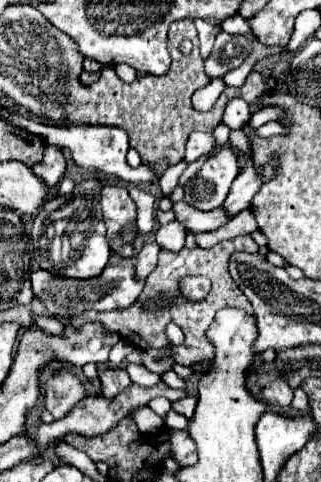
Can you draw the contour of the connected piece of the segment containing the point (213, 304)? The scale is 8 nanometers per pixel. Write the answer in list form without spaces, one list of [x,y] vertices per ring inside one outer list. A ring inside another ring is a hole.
[[[244,235],[244,237],[230,239],[230,241],[222,241],[222,243],[214,245],[212,249],[200,249],[200,247],[188,249],[188,247],[184,247],[178,253],[160,251],[156,269],[148,275],[144,291],[140,293],[138,301],[130,309],[114,309],[114,311],[104,311],[104,313],[84,311],[76,317],[62,317],[62,323],[78,329],[84,323],[98,321],[98,323],[102,323],[104,329],[118,333],[120,337],[124,337],[126,341],[130,341],[138,349],[170,349],[172,357],[178,357],[182,353],[182,361],[176,361],[178,365],[190,367],[196,361],[212,361],[214,347],[206,341],[206,329],[210,327],[214,313],[222,307],[236,307],[236,309],[246,309],[248,313],[252,313],[248,299],[238,289],[238,285],[234,285],[234,279],[228,273],[228,259],[234,251],[258,253],[258,245],[254,243],[254,239],[250,235]],[[188,275],[204,275],[212,281],[212,291],[208,293],[208,297],[204,301],[188,303],[180,295],[178,279],[188,277]],[[168,323],[176,323],[184,331],[182,345],[170,345],[170,341],[166,337],[166,325]]]

